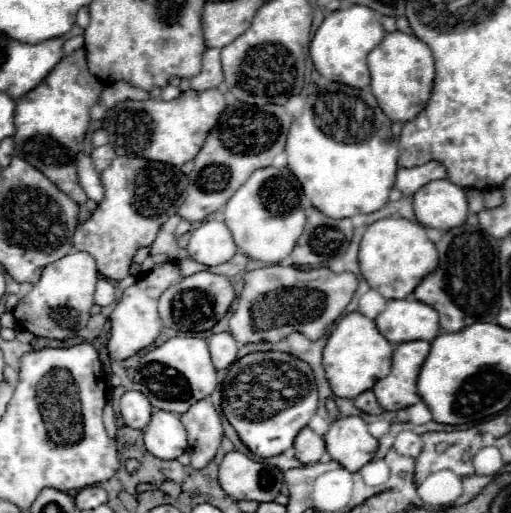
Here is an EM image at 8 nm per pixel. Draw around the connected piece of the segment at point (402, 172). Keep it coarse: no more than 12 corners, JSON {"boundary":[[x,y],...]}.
{"boundary":[[440,162],[400,168],[396,188],[412,196],[424,184],[446,178]]}

